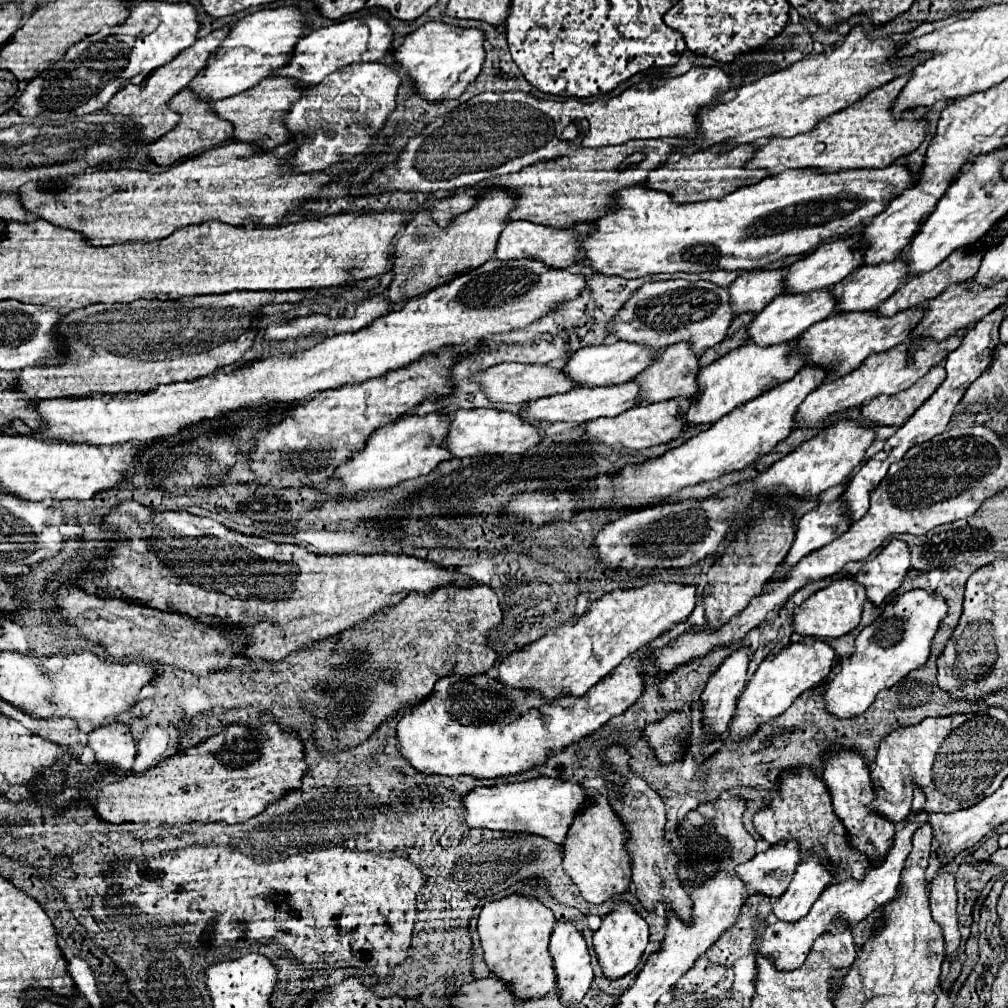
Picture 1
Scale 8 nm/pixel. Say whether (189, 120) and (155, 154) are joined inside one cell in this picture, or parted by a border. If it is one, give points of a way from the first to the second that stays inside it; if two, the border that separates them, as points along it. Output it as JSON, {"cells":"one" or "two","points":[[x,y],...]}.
{"cells":"one","points":[[180,144]]}

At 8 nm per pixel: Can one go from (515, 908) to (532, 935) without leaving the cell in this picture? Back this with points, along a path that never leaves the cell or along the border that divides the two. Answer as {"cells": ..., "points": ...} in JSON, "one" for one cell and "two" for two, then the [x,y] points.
{"cells":"one","points":[[522,921]]}

